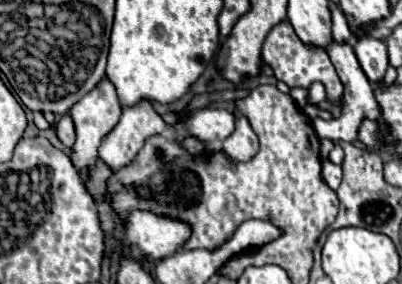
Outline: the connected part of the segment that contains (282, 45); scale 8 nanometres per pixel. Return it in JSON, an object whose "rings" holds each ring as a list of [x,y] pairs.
{"rings":[[[282,21],[278,23],[268,35],[266,41],[262,45],[260,51],[260,59],[264,65],[270,65],[274,69],[274,75],[278,81],[284,81],[290,89],[294,87],[308,87],[314,81],[320,81],[326,89],[326,99],[334,105],[342,105],[342,93],[344,93],[344,85],[330,61],[330,57],[326,55],[324,49],[306,49],[306,45],[302,45],[302,41],[298,41],[298,35],[294,33],[294,29],[290,29],[290,21]]]}

